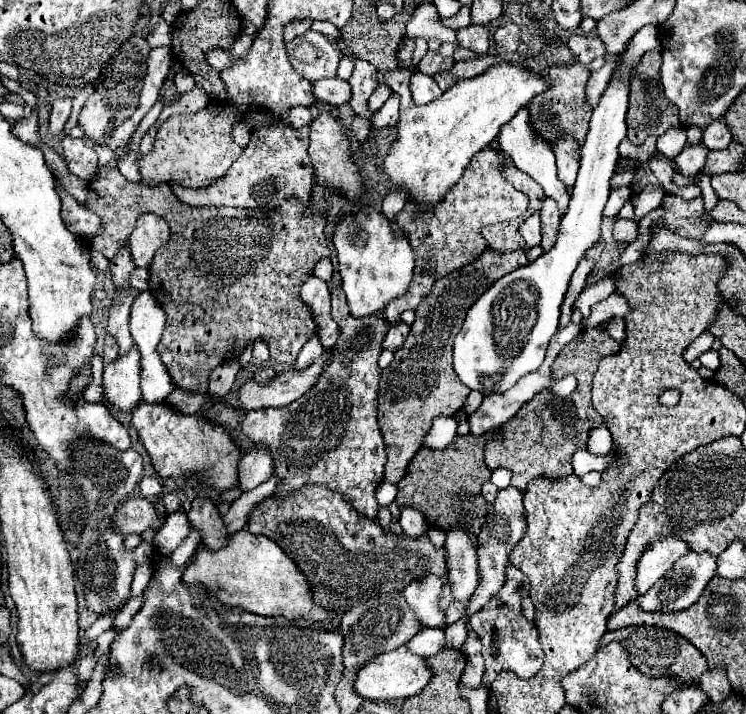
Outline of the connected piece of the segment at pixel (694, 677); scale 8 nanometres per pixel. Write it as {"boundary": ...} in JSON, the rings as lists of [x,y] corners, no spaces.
{"boundary":[[[636,625],[636,627],[622,627],[616,631],[608,631],[600,639],[600,647],[618,641],[626,651],[630,663],[646,677],[674,677],[682,685],[692,685],[698,681],[698,677],[708,669],[706,657],[684,637],[670,629],[660,629],[660,627],[646,627],[646,625]]]}

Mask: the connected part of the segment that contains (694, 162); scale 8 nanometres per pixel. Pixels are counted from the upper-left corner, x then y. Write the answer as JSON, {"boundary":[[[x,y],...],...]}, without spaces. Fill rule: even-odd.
{"boundary":[[[694,145],[694,147],[684,147],[678,155],[676,155],[676,165],[678,165],[678,171],[686,177],[694,177],[702,167],[704,167],[704,161],[706,161],[706,153],[708,149],[704,145]]]}

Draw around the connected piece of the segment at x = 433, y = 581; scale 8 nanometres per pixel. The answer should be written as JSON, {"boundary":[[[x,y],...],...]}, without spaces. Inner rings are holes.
{"boundary":[[[426,575],[420,581],[412,581],[402,591],[408,605],[414,609],[418,621],[422,621],[422,625],[426,625],[426,627],[446,629],[446,615],[438,607],[440,589],[442,589],[442,581],[438,577]]]}

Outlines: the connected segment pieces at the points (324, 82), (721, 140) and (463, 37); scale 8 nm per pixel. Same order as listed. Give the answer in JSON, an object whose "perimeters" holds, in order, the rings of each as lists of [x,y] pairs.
{"perimeters":[[[[320,79],[320,81],[314,81],[312,83],[312,91],[314,95],[328,103],[328,105],[342,105],[342,103],[348,103],[350,99],[350,85],[348,81],[342,81],[342,79]]],[[[714,121],[704,129],[704,141],[708,149],[726,149],[730,145],[730,131],[726,131],[726,125],[722,121]]],[[[470,25],[470,27],[464,27],[456,33],[458,37],[458,45],[464,47],[464,49],[470,49],[474,51],[476,55],[488,55],[488,45],[490,45],[490,33],[486,27],[482,25]]]]}

